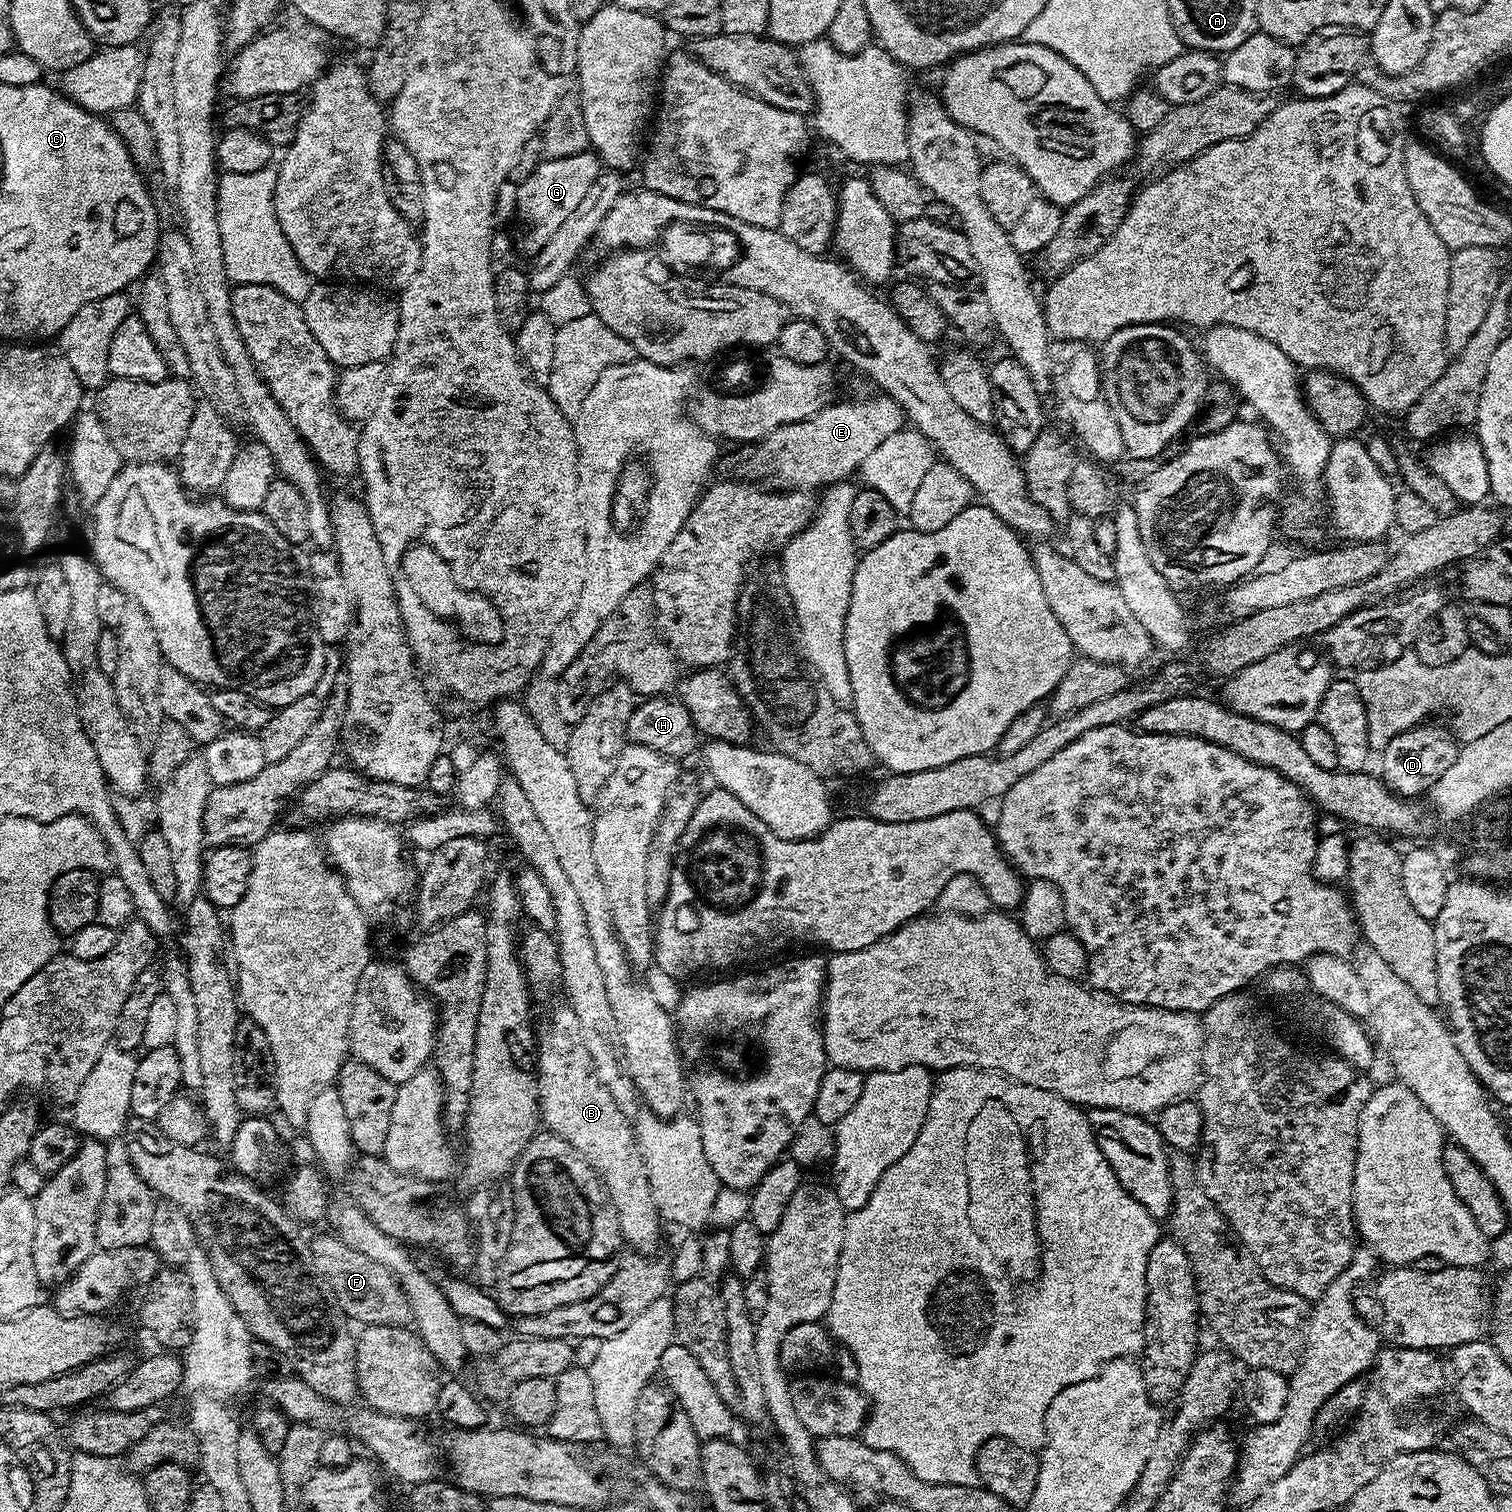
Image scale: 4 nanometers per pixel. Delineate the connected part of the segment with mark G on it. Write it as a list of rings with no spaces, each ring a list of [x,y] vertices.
[[[595,151],[574,154],[570,158],[544,158],[539,166],[519,181],[516,188],[516,212],[528,229],[520,236],[520,248],[532,258],[546,246],[555,230],[581,203],[587,192],[602,173],[602,161]]]

